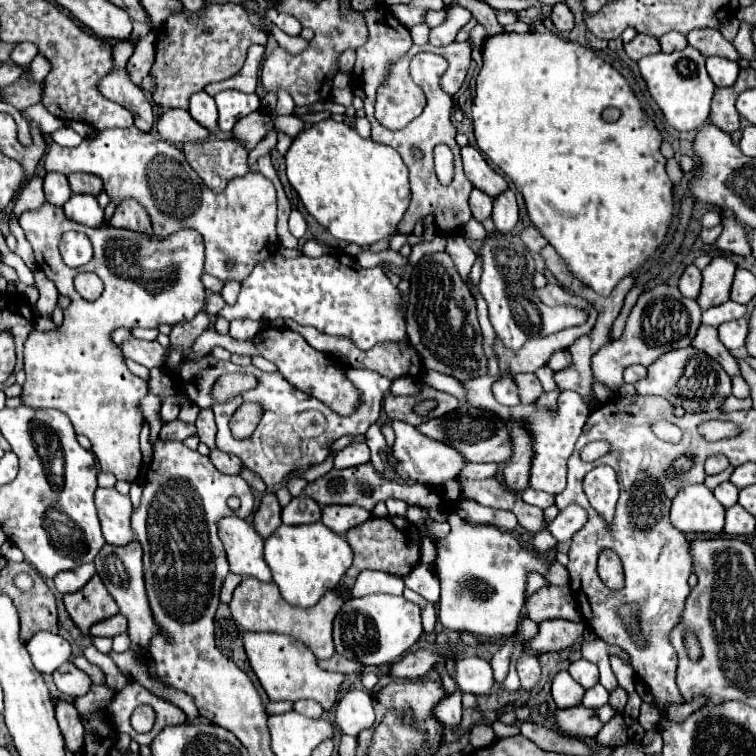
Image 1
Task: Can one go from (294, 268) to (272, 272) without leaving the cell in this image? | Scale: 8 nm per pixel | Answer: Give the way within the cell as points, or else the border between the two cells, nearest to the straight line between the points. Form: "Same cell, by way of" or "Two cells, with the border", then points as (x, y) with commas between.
Same cell, by way of (293, 262), (286, 267)

